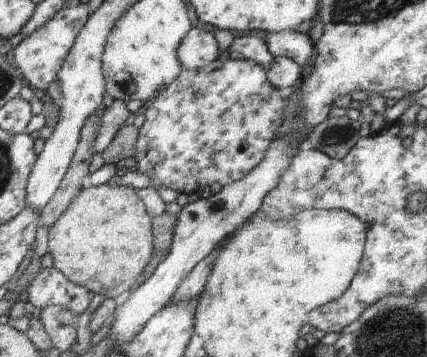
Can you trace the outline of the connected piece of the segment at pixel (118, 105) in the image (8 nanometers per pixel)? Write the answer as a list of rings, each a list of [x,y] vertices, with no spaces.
[[[113,100],[112,105],[105,108],[101,130],[94,142],[94,152],[103,154],[112,145],[117,133],[123,128],[121,126],[129,120],[129,116],[131,112],[122,100]]]

